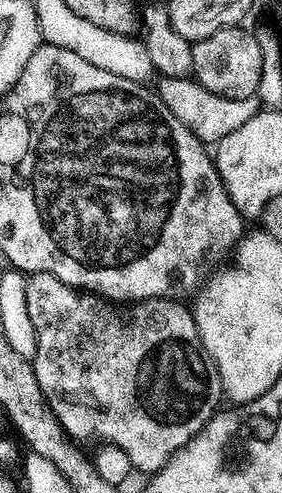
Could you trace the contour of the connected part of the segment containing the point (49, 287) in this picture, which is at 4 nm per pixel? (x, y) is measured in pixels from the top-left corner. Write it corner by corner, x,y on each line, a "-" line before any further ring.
34,272
26,282
27,313
30,314
31,325
34,326
34,334
37,339
37,352
34,353
31,363
35,370
35,378
39,386
45,386
51,396
63,396
63,390
67,394
65,408
71,408
73,416
73,432
75,432
75,442
85,442
85,440
106,440
106,445
123,450
127,458
131,461
134,469
139,473
146,472
152,474
157,472
169,461
172,456
180,450
186,442
213,417
213,413
218,411
222,403
223,393
221,390
221,379
217,373
217,365
209,359
205,353
205,348
201,345
201,335
197,332
197,327
193,321
193,313
188,307
183,308
182,303
171,298
154,298
142,300
128,305
126,312
120,312
116,303
110,302
92,292
72,288
70,284
65,284
59,278
55,278
46,272

